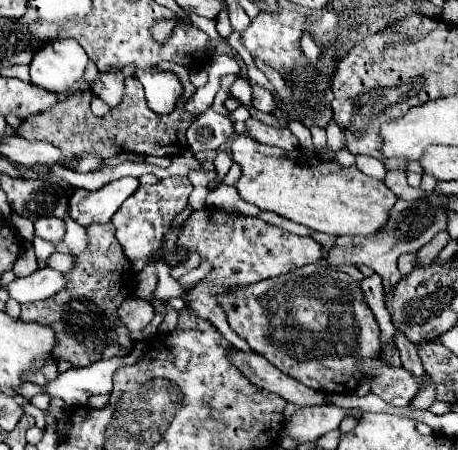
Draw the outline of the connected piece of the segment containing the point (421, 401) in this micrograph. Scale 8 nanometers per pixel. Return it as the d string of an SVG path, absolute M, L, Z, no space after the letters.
M427 373L423 377L423 387L419 389L417 397L411 401L411 409L429 409L433 405L433 401L437 401L435 399L435 383L433 383L431 375Z

